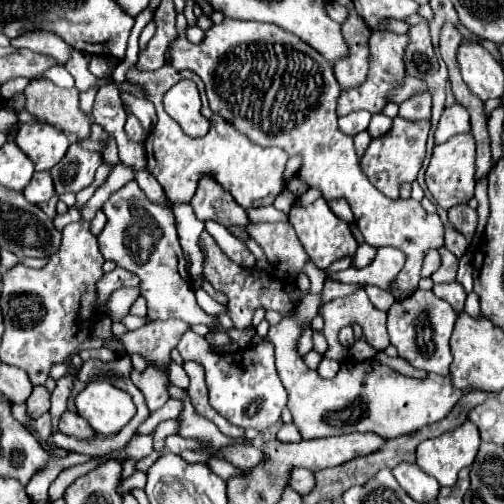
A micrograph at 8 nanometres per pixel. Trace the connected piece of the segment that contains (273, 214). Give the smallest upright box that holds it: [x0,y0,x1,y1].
[250,205,288,221]

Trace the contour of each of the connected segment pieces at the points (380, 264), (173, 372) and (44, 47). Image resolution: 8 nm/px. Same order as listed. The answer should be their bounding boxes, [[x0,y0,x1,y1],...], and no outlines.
[[328,247,406,291],[168,363,190,389],[12,31,72,65]]

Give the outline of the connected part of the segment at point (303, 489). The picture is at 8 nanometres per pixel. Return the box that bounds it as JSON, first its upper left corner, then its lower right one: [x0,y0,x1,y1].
[290,469,316,495]

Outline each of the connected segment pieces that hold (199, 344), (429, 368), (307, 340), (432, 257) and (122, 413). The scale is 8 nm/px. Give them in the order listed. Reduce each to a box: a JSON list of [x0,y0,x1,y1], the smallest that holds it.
[[177,328,286,431],[388,289,456,375],[296,325,312,357],[422,251,440,277],[76,383,136,435]]

